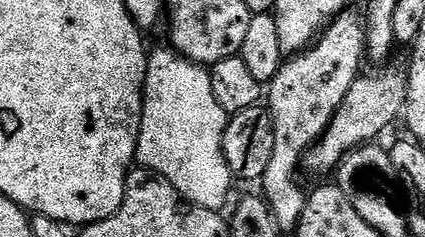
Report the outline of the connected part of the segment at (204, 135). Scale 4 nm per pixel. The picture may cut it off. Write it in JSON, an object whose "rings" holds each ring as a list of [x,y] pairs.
{"rings":[[[169,47],[151,51],[146,62],[146,91],[142,98],[142,125],[138,135],[137,163],[147,173],[167,180],[189,204],[204,206],[204,210],[222,212],[230,196],[232,177],[224,158],[222,143],[228,113],[212,94],[212,78],[201,64],[193,64]]]}

